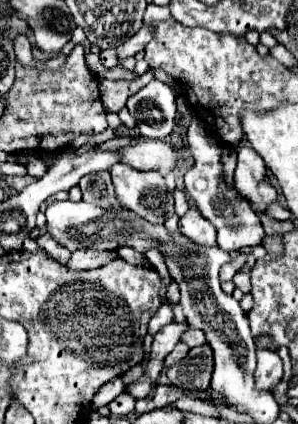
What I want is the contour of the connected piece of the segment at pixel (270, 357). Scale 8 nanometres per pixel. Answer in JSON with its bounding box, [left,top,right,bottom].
[254,349,282,391]

